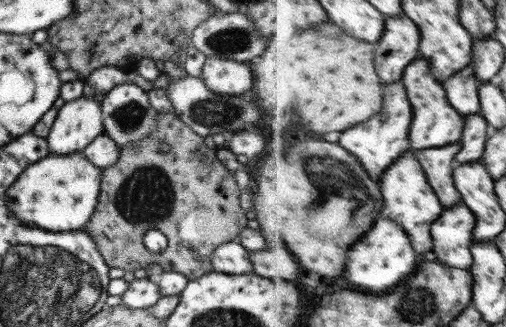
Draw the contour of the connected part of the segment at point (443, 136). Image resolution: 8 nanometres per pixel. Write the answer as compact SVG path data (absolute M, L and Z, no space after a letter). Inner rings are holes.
M421 56L414 60L404 74L404 86L412 100L414 121L410 132L410 142L414 151L440 148L458 142L464 133L465 117L448 100L447 90L442 82L432 74L431 62Z

